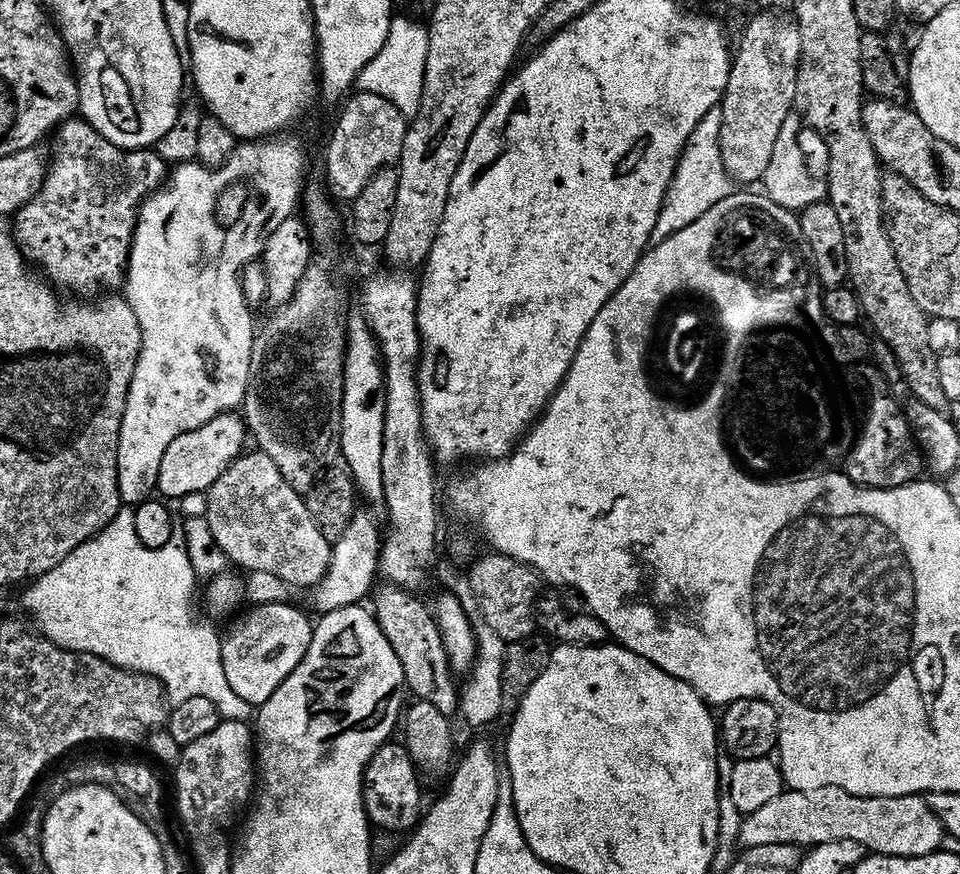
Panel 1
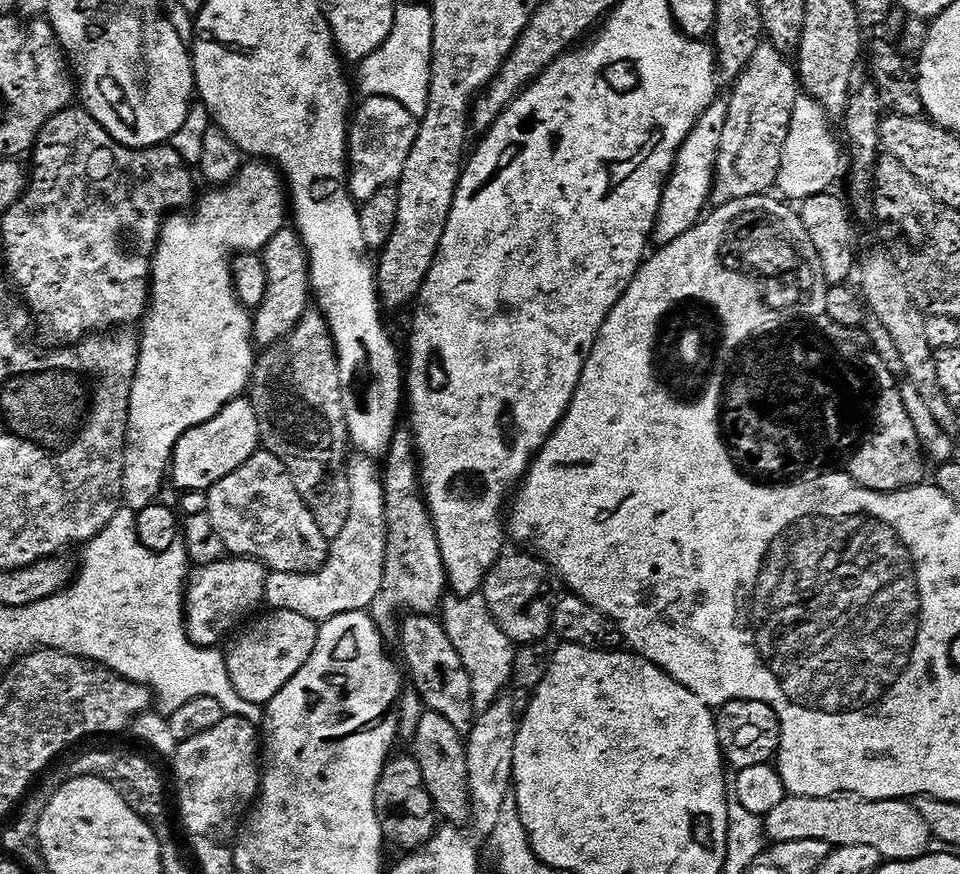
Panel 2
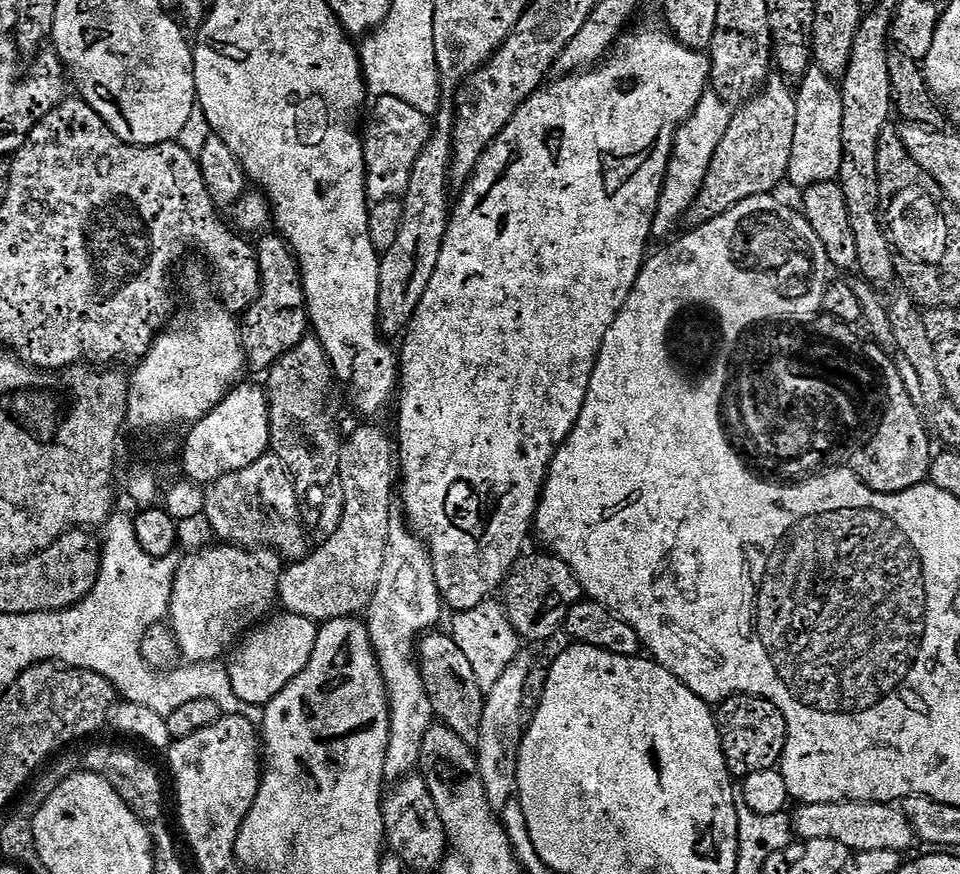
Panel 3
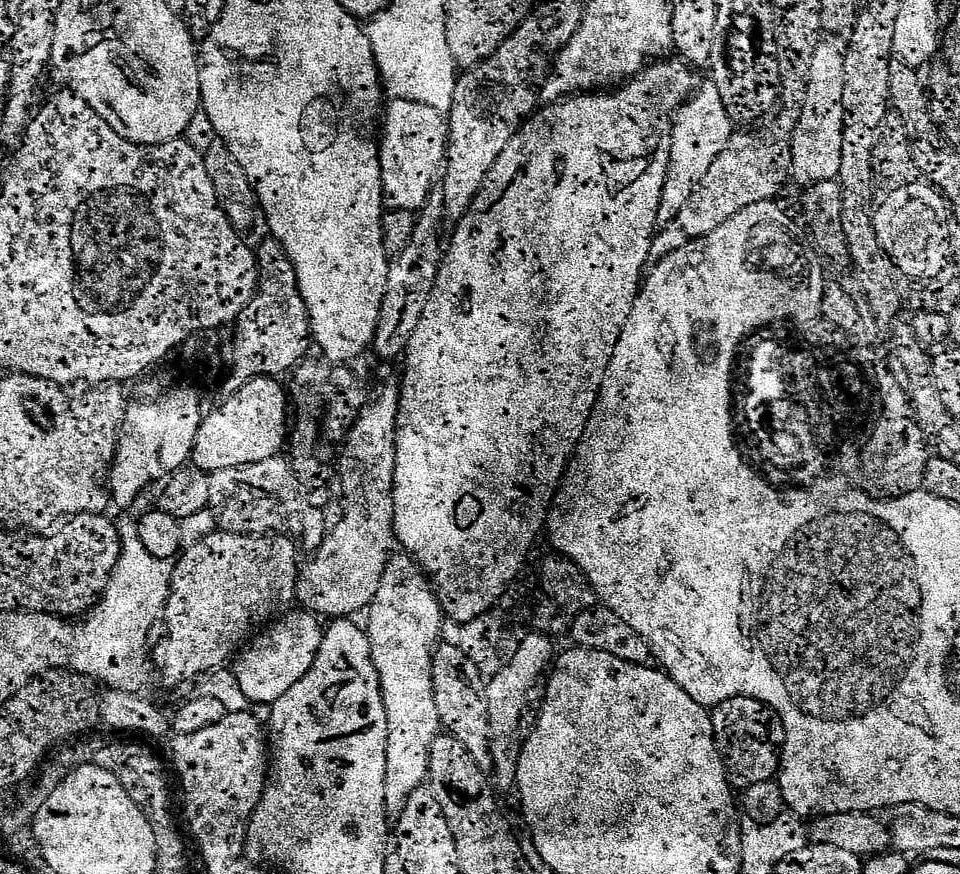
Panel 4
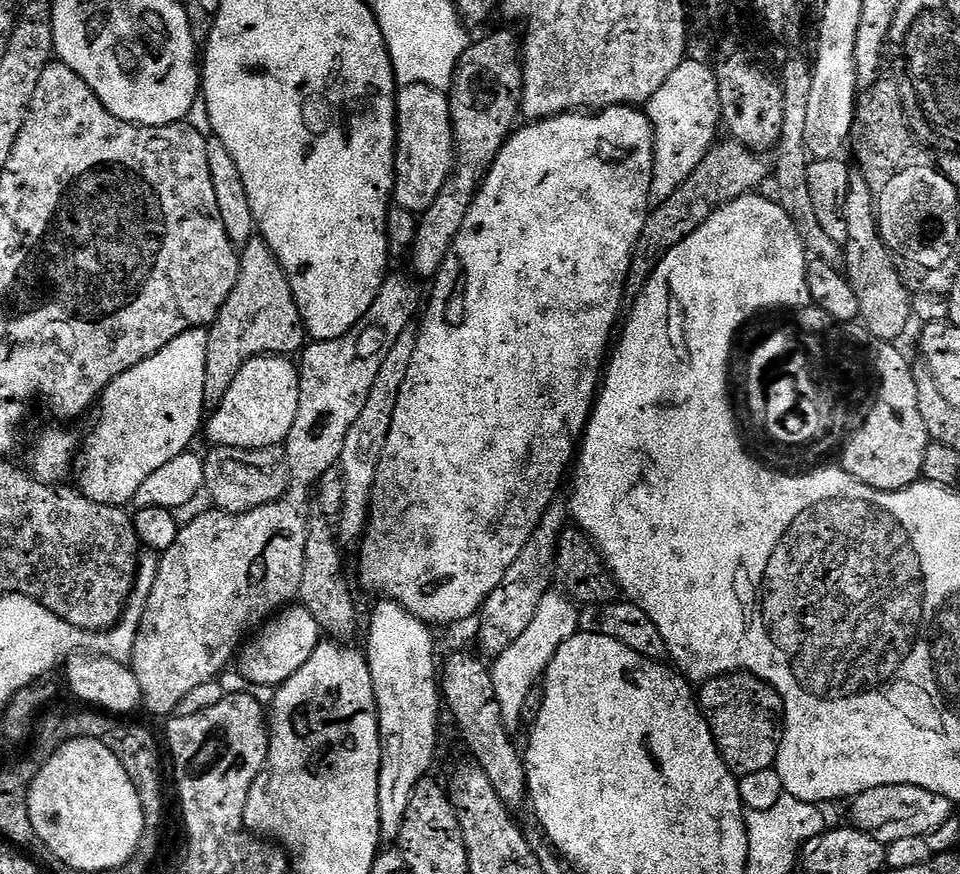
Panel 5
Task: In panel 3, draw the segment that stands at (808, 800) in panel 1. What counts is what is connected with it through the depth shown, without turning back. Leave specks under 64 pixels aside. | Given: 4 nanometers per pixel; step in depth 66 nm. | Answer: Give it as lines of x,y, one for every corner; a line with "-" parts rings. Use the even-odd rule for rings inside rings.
800,804
797,809
790,828
801,841
834,839
857,853
886,850
897,854
904,854
914,841
912,824
903,811
892,804

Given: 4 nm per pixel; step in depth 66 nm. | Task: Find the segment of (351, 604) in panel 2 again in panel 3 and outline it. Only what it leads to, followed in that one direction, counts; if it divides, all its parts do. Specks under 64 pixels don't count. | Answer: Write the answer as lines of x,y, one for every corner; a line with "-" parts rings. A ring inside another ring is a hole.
368,422
365,428
360,428
352,437
345,439
340,446
340,474
338,485
344,491
342,501
344,507
344,517
341,518
341,524
338,530
335,530
332,536
327,537
323,542
324,545
320,549
313,551
311,554
304,557
303,560
298,560
287,565
283,575
280,576
280,594
278,597
279,603
282,605
284,612
293,612
299,616
305,616
317,622
327,622
330,620
342,620
345,618
355,617
357,614
363,613
368,607
368,603
372,601
374,590
378,586
378,578
382,578
382,562
386,562
386,542
390,534
390,514
394,510
392,504
392,472
394,476
394,440
387,436
380,428
375,428
375,423

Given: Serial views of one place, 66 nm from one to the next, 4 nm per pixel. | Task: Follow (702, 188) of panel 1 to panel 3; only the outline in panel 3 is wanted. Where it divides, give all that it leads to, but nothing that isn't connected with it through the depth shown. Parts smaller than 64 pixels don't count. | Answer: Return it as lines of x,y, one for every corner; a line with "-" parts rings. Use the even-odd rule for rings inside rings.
708,90
698,102
698,106
694,106
690,118
686,118
676,131
672,143
672,157
668,159
668,169
664,175
664,189
659,192
660,201
656,207
656,216
652,219
653,237
670,235
675,230
676,223
687,217
688,207
694,202
698,190
702,190
702,182
706,182
706,170
710,170
714,150
718,150
718,142
726,138
732,114
733,109
724,97
714,90

